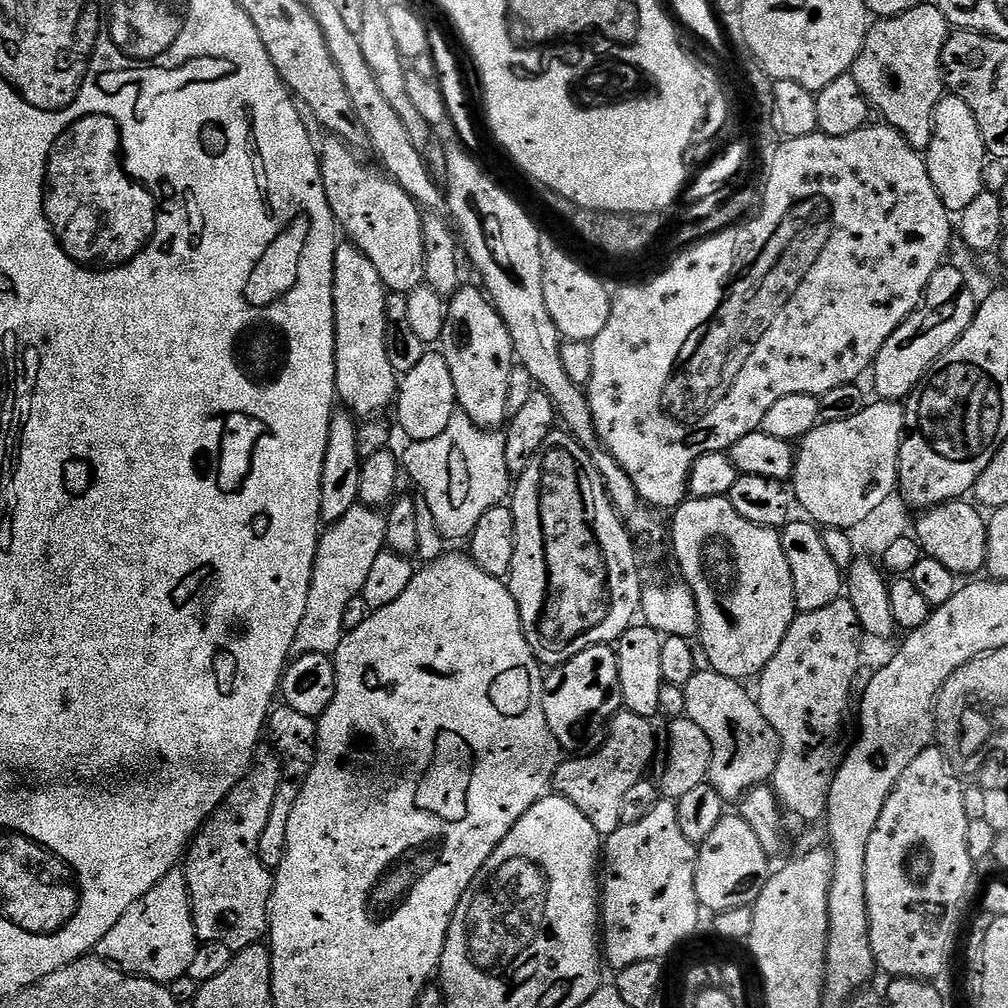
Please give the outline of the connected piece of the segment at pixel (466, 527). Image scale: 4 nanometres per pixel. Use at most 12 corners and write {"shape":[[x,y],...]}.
{"shape":[[461,411],[402,468],[449,541],[514,488],[504,432]]}

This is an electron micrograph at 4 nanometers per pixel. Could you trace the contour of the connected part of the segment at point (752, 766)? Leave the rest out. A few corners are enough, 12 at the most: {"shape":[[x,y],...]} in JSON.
{"shape":[[697,670],[686,716],[725,802],[767,785],[780,735],[739,680]]}

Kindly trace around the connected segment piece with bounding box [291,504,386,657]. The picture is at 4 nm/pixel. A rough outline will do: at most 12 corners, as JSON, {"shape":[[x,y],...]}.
{"shape":[[357,504],[323,531],[293,657],[335,655],[346,606],[385,551]]}

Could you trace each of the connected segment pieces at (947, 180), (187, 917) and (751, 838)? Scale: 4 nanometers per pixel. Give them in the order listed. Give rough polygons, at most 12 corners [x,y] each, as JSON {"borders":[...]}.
{"borders":[[[941,96],[926,150],[949,213],[985,191],[989,154],[974,110]],[[177,866],[98,942],[99,959],[168,986],[198,937]],[[725,814],[699,845],[696,896],[715,914],[755,904],[770,857]]]}

